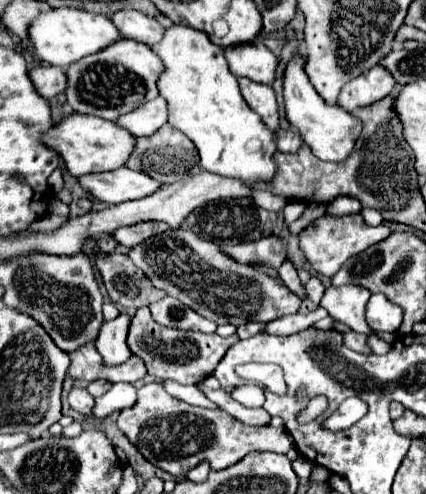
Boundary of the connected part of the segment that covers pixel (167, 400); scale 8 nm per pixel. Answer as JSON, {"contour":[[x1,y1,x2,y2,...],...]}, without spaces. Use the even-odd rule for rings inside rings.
{"contour":[[149,383,143,385,137,391,137,403,129,409,123,409,117,419,119,429,127,435,127,439,141,451,141,455,151,461,155,467,175,475,175,477,185,477,189,469,197,467,199,463,207,461,213,471,227,469,235,463,239,463,247,453,251,451,275,451,275,453,288,453,293,447,293,437,285,427,249,427,245,423,237,423,229,413,221,409,203,409,203,407,193,407,185,401,179,401,171,397,161,383]]}

